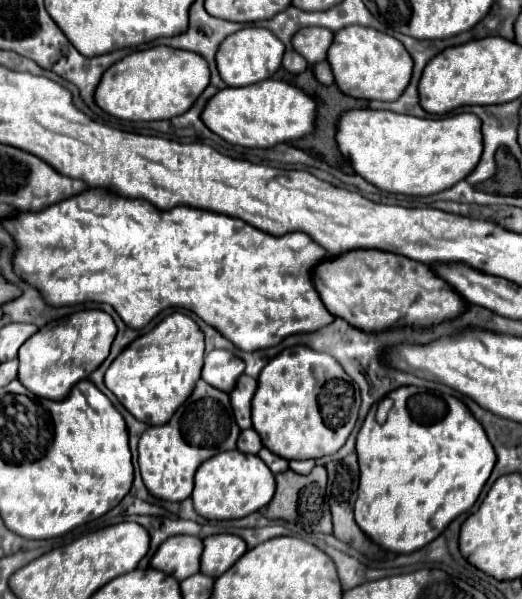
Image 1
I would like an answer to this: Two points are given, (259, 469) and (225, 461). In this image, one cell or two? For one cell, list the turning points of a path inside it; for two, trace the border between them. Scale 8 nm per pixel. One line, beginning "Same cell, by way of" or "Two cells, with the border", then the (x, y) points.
Same cell, by way of (254, 474)

